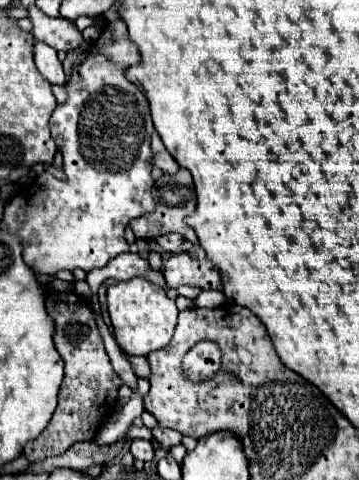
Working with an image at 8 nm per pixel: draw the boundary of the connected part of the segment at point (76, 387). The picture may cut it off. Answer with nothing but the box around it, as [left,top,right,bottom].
[23,293,123,461]

